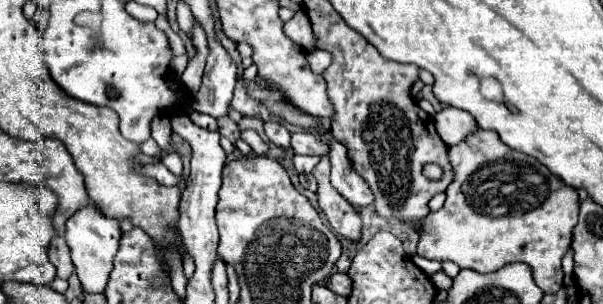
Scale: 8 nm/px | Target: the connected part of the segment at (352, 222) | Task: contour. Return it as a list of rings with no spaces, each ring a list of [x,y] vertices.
[[[323,156],[321,162],[313,168],[313,176],[317,178],[319,190],[319,206],[323,210],[323,214],[327,216],[331,228],[349,238],[349,240],[359,240],[361,236],[361,218],[357,214],[357,210],[331,186],[329,182],[329,172],[331,172],[331,162],[329,156]]]

